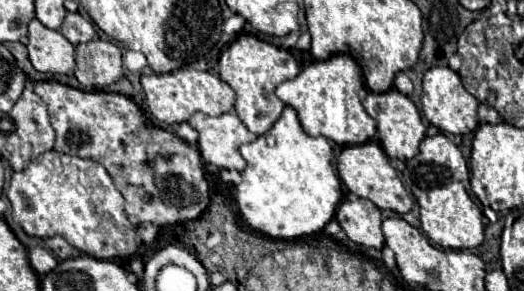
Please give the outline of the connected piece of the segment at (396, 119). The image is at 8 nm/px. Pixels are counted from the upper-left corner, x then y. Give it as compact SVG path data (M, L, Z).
M387 90L387 92L369 92L363 98L363 108L367 110L367 114L371 114L371 118L375 118L377 122L377 132L379 132L379 140L383 144L383 150L389 158L397 158L397 160L411 160L419 154L419 144L425 138L425 124L421 122L421 114L415 108L415 104L401 94L399 90Z

